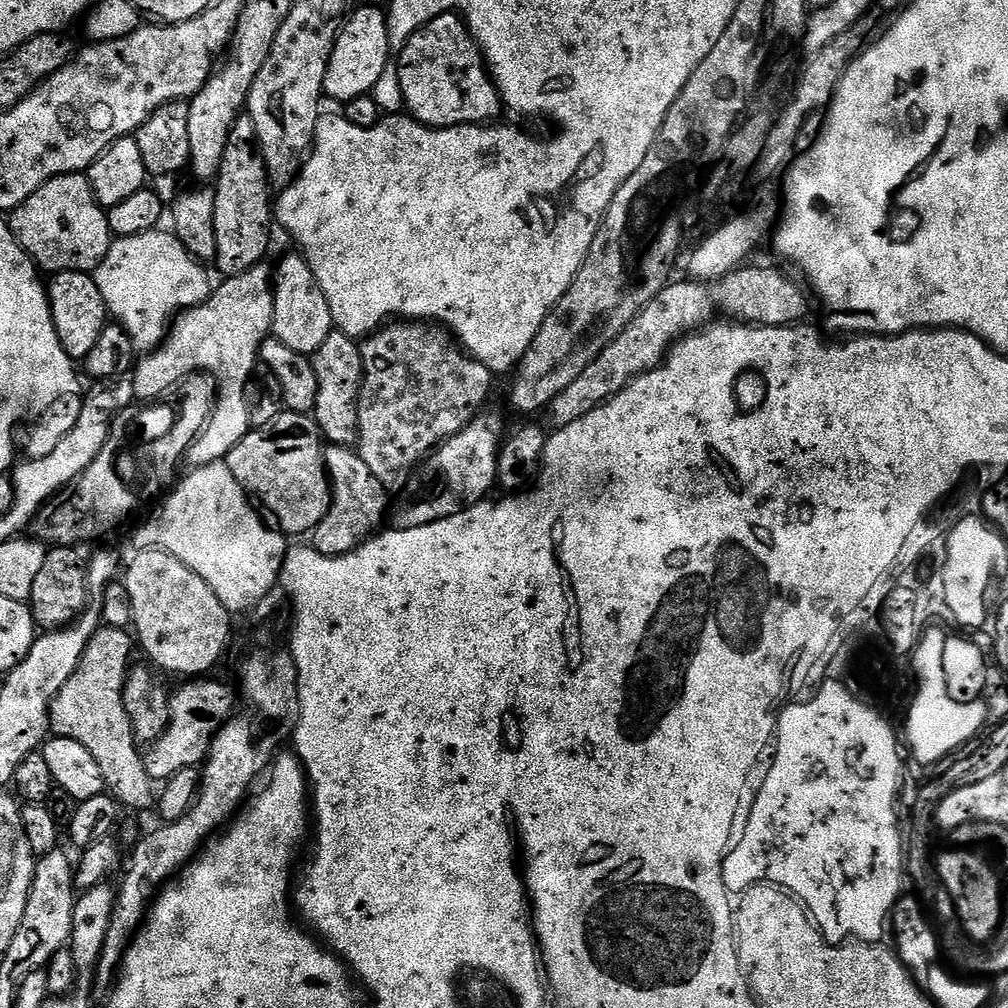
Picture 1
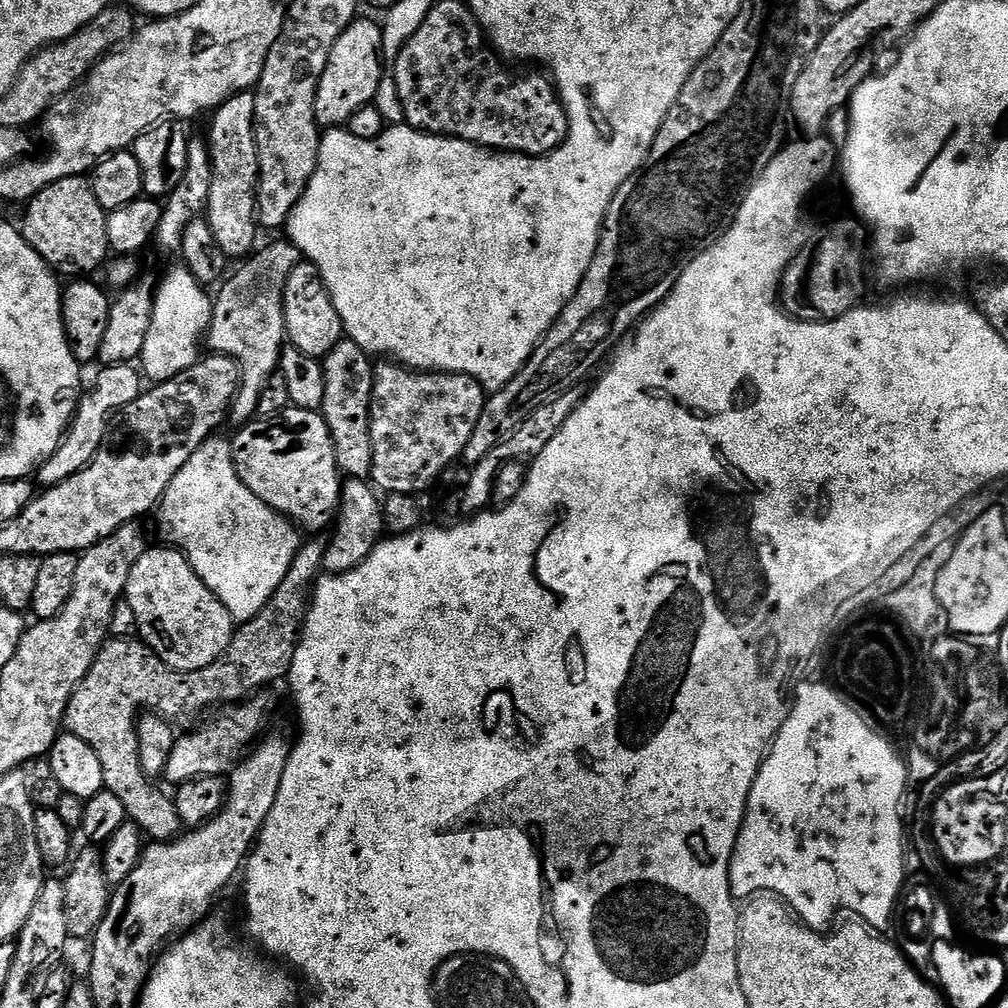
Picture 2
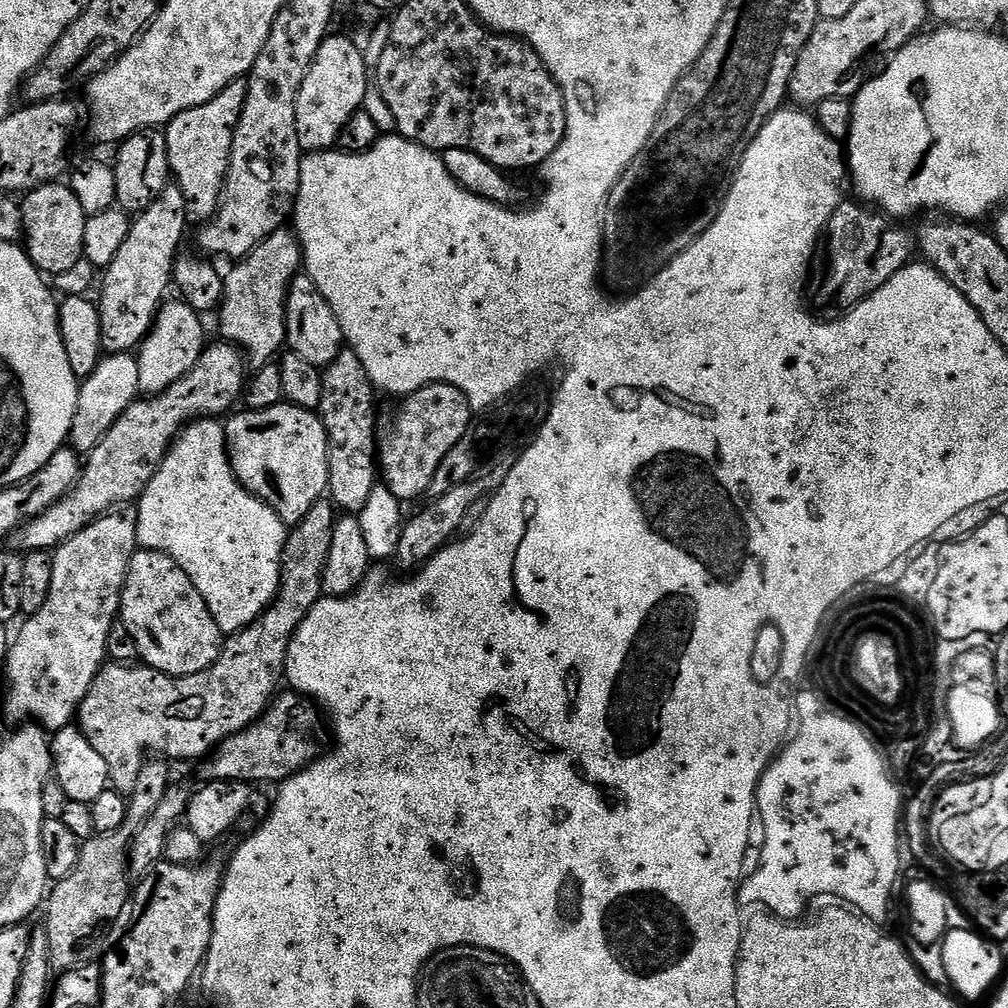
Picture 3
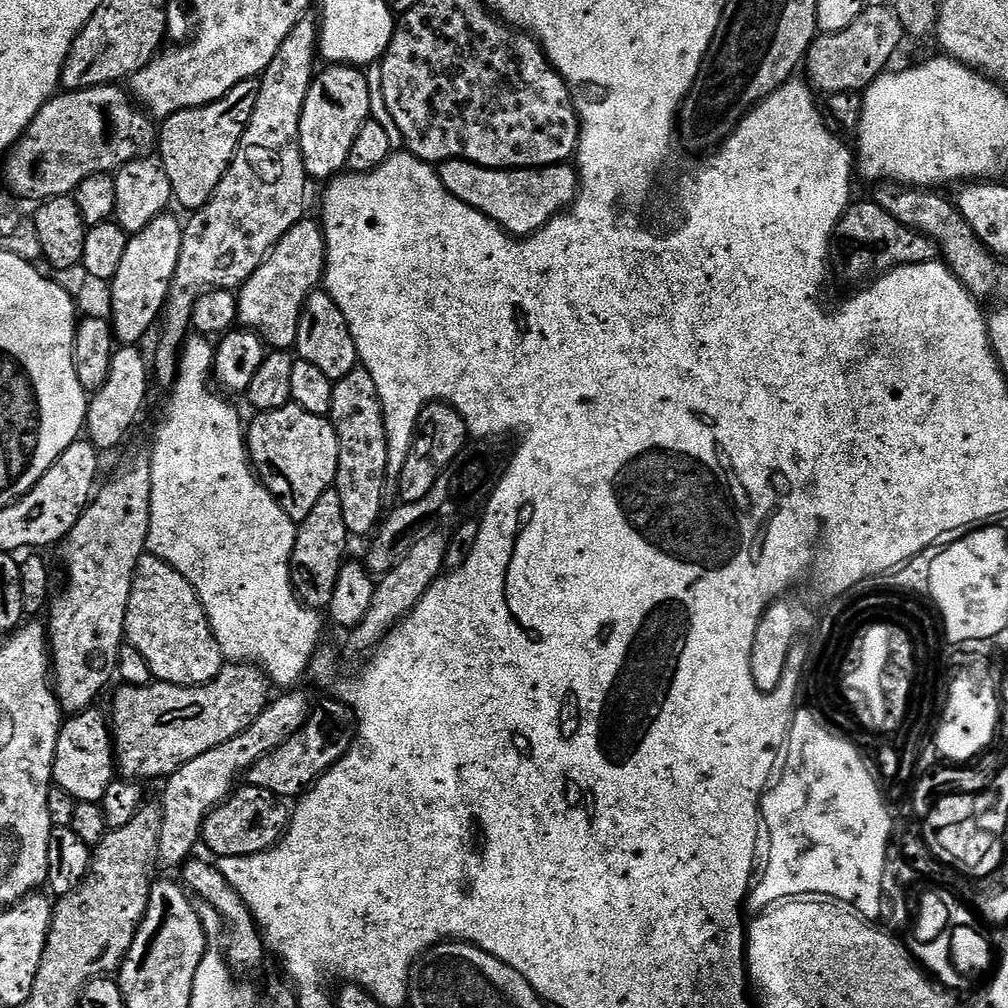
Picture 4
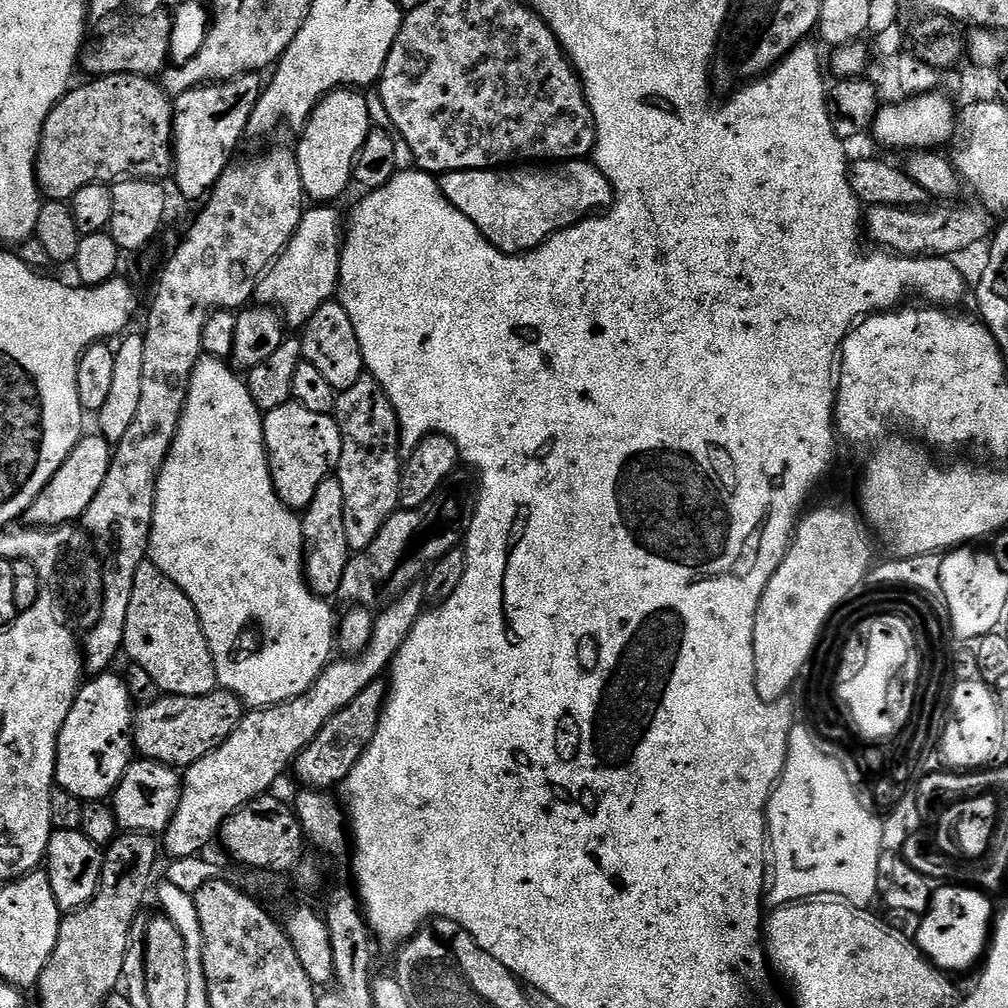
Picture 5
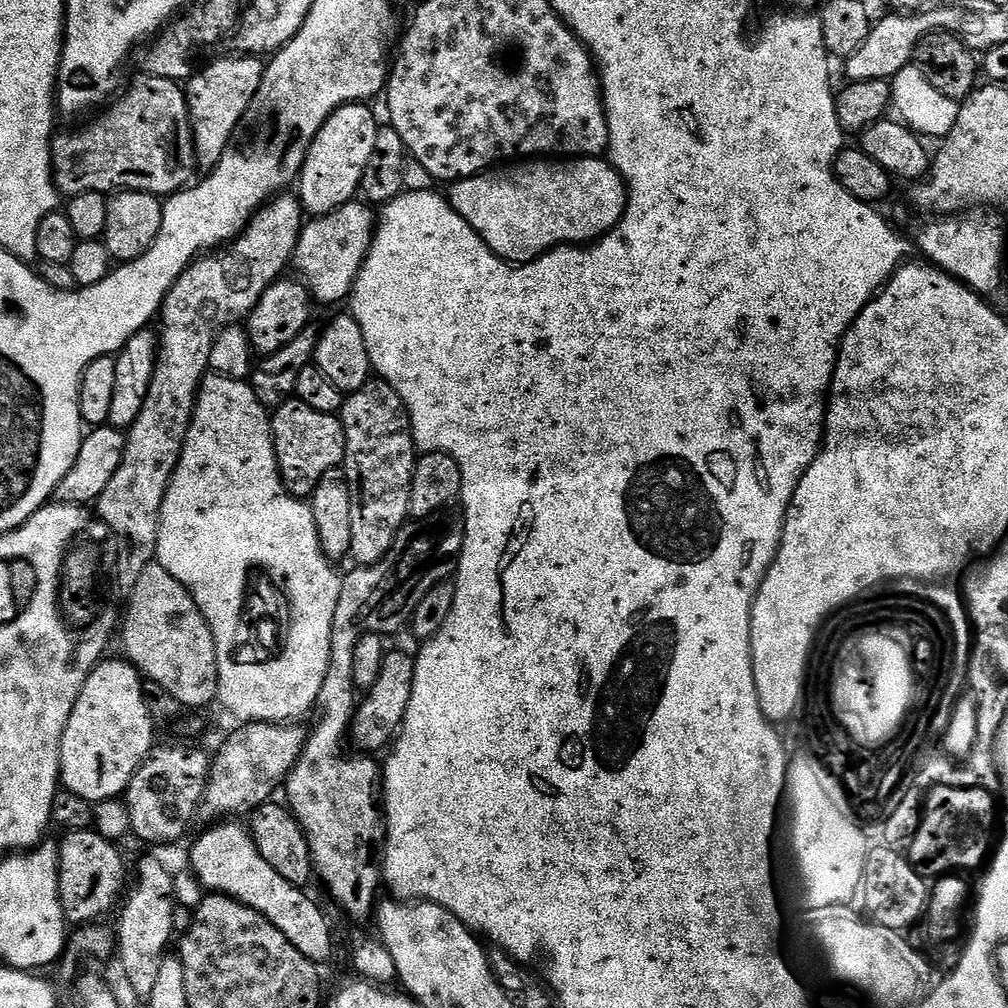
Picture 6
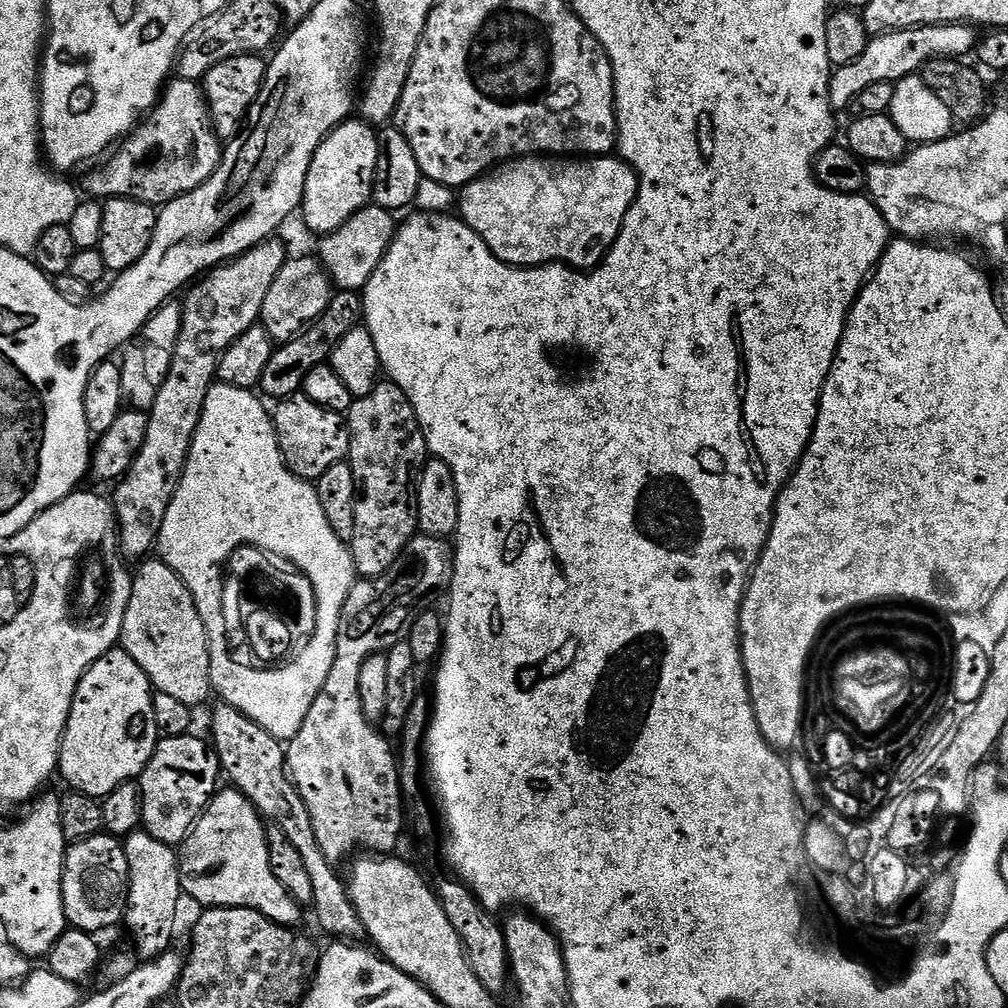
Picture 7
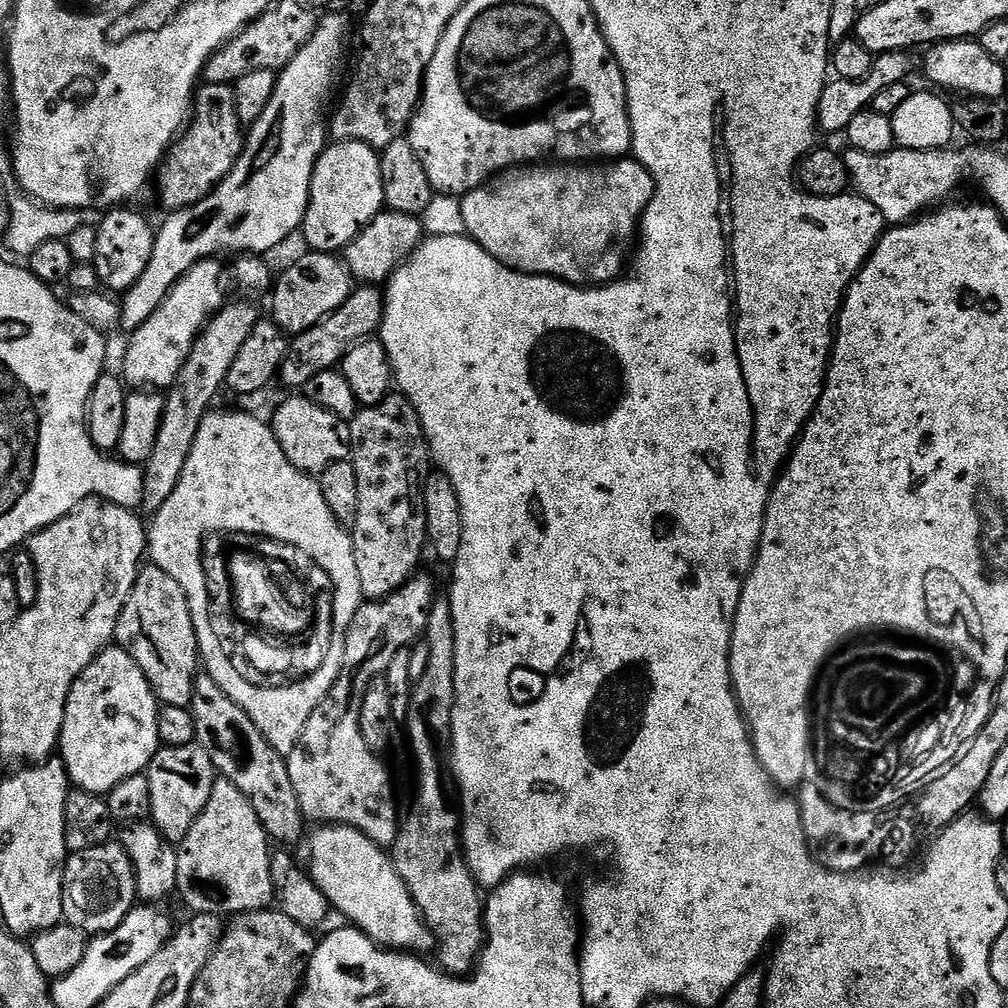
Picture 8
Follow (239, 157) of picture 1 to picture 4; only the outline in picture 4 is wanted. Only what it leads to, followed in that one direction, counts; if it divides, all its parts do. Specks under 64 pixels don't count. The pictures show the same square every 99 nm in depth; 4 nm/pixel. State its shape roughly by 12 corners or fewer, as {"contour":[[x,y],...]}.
{"contour":[[259,79],[159,125],[177,205],[195,210],[237,159]]}

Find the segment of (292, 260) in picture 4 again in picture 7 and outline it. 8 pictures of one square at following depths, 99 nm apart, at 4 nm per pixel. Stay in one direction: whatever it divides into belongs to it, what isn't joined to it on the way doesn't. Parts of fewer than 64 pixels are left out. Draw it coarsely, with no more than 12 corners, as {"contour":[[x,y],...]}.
{"contour":[[377,204],[319,241],[337,289],[359,293],[396,236]]}

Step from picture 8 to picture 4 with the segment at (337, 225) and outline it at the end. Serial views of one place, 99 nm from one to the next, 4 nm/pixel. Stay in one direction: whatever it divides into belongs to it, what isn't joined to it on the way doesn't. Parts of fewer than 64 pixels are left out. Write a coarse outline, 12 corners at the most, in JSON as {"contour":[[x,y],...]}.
{"contour":[[328,64],[312,77],[300,153],[313,181],[347,169],[371,117],[370,80]]}

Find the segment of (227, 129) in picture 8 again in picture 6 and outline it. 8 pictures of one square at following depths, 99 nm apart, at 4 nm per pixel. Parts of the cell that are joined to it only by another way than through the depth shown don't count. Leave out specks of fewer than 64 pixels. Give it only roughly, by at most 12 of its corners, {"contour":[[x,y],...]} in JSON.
{"contour":[[140,74],[53,135],[61,197],[167,198],[198,172],[185,89]]}

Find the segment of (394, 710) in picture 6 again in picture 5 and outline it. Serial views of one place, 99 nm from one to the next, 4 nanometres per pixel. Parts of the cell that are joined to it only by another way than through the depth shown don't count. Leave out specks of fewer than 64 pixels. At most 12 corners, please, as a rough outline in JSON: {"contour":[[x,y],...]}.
{"contour":[[388,680],[370,682],[296,755],[305,789],[332,790],[363,761]]}

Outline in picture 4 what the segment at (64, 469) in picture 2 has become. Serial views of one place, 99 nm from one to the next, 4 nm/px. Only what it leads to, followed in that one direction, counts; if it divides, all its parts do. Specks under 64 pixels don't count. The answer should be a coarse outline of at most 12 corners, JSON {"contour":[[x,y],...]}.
{"contour":[[113,351],[108,381],[88,402],[86,436],[116,448],[136,424],[150,364]]}

